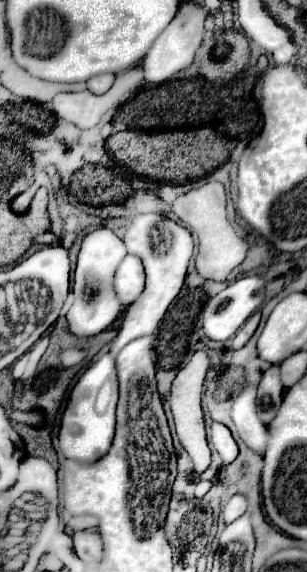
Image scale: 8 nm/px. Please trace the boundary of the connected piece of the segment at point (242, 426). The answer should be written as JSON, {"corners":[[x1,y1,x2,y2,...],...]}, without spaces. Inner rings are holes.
{"corners":[[255,386,243,388,243,392,235,398,231,418,235,422,235,428,239,432,239,438,259,456,265,454,269,432,267,426,257,416,257,404,255,404]]}

